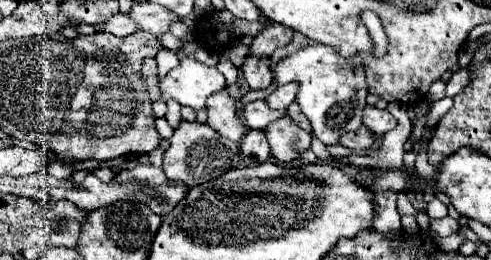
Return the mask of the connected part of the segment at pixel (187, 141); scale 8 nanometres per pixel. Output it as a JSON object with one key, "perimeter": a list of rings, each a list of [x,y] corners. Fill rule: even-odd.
{"perimeter":[[[182,121],[170,139],[170,147],[166,149],[162,167],[164,167],[164,173],[172,181],[184,181],[190,187],[194,187],[194,185],[200,185],[204,181],[212,181],[224,175],[226,171],[238,167],[238,163],[240,163],[238,143],[232,143],[220,137],[208,123]]]}

